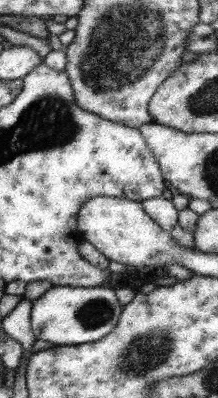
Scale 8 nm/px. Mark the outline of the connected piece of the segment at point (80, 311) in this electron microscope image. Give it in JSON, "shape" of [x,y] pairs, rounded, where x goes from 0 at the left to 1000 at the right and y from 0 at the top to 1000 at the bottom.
{"shape":[[[229,719],[142,759],[138,824],[161,852],[252,869],[358,869],[463,852],[537,812],[564,771],[518,731],[482,719]]]}

